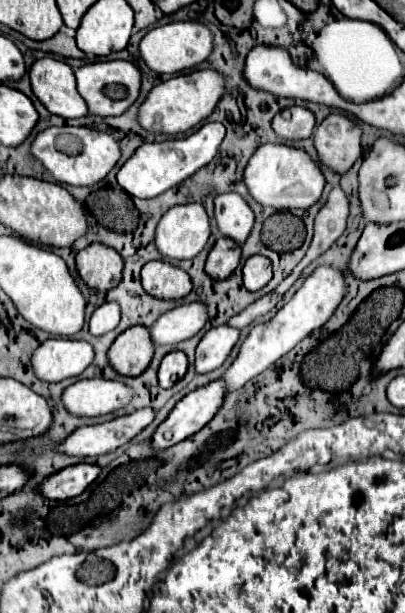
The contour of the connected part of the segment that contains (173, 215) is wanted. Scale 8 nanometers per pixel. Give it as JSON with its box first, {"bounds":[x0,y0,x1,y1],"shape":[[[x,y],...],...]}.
{"bounds":[156,202,210,260],"shape":[[[200,202],[170,208],[156,228],[156,248],[172,260],[198,256],[210,238],[210,218]]]}

